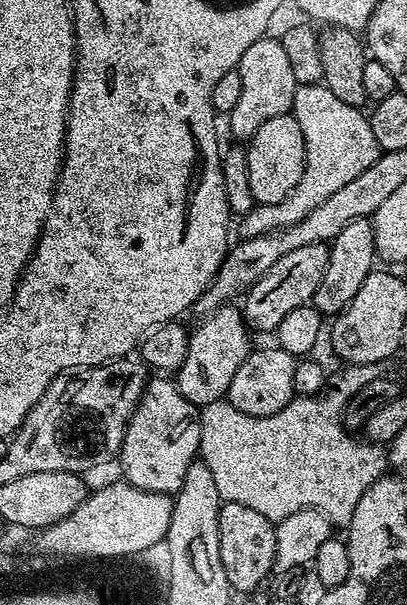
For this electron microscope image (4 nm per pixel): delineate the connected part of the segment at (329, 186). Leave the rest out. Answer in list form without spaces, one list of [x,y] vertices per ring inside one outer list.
[[[323,83],[298,85],[291,108],[294,119],[301,124],[301,136],[305,136],[305,172],[301,172],[297,188],[288,198],[281,200],[281,204],[257,204],[238,219],[240,239],[256,238],[289,224],[297,224],[297,220],[305,220],[313,208],[329,200],[333,192],[361,176],[369,164],[379,159],[381,151],[377,136],[373,136],[370,117],[360,107],[340,100]]]

